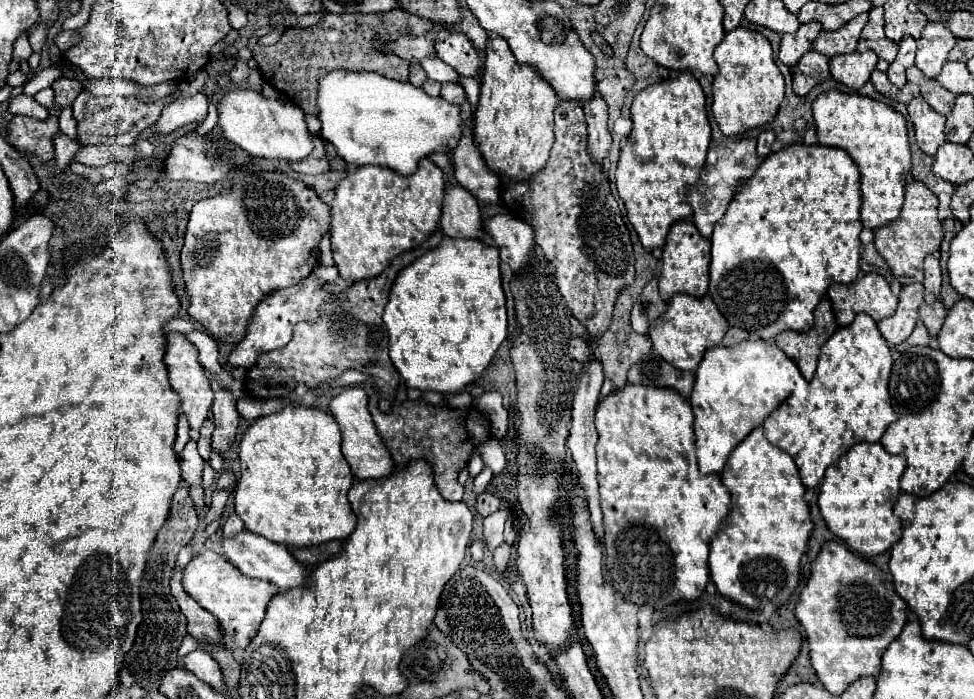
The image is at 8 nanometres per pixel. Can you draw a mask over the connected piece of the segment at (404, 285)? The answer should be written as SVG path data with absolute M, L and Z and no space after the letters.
M448 238L398 272L384 308L384 324L390 338L390 358L408 388L456 394L472 384L490 364L498 346L506 340L506 294L500 276L498 248L482 240Z

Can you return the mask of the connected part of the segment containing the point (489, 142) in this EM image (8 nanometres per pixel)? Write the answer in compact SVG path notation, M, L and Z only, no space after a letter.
M490 36L486 42L480 88L480 100L474 114L474 142L480 148L488 168L514 180L524 180L542 170L554 144L554 108L560 102L552 86L542 78L538 68L528 64L518 66L504 38Z

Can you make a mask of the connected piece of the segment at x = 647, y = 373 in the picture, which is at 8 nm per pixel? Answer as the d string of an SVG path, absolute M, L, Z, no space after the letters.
M648 354L646 358L638 360L630 372L628 372L630 384L646 384L646 386L662 386L662 388L674 388L682 396L690 398L692 386L694 386L694 374L682 372L662 360L658 354Z

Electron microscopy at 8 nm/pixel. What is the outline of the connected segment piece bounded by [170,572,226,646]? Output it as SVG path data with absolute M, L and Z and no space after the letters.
M174 572L172 580L170 580L170 592L176 598L182 614L188 620L188 624L186 624L188 634L200 646L226 646L224 632L222 632L218 620L184 592L184 588L180 584L180 578L182 578L182 572Z

